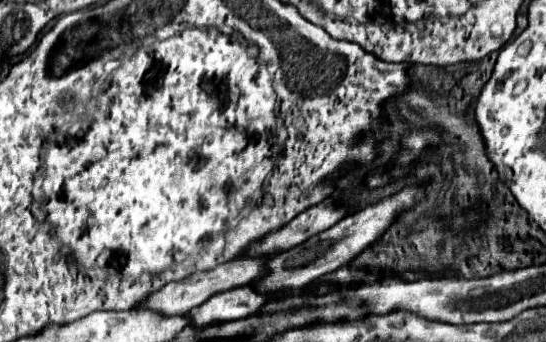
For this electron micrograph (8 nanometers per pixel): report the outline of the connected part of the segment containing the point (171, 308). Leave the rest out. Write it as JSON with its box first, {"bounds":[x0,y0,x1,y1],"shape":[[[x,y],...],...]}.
{"bounds":[137,257,269,313],"shape":[[[239,257],[239,259],[227,261],[223,265],[217,265],[211,271],[199,271],[199,273],[193,273],[181,281],[171,281],[163,289],[159,289],[157,293],[151,293],[149,301],[145,301],[145,305],[137,305],[137,309],[157,309],[157,313],[187,313],[195,305],[201,305],[203,301],[207,301],[213,293],[229,291],[233,287],[243,287],[245,283],[257,279],[259,273],[263,271],[263,267],[267,265],[267,261],[269,259],[263,259],[263,257],[261,259]]]}

